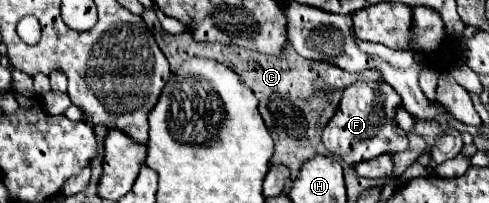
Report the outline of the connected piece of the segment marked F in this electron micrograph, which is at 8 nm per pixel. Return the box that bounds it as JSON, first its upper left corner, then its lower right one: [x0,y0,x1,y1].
[322,82,408,166]

